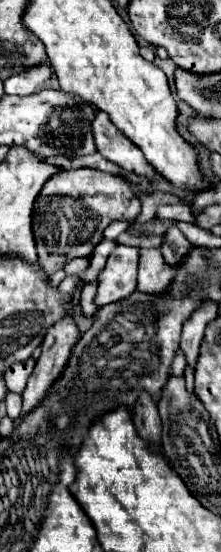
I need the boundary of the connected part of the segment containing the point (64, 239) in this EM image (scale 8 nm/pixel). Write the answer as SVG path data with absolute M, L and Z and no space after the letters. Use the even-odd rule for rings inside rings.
M82 167L58 171L48 179L34 205L34 237L38 261L48 275L54 275L74 257L90 257L94 247L104 239L104 229L112 221L132 223L140 213L140 199L128 181L98 169Z

